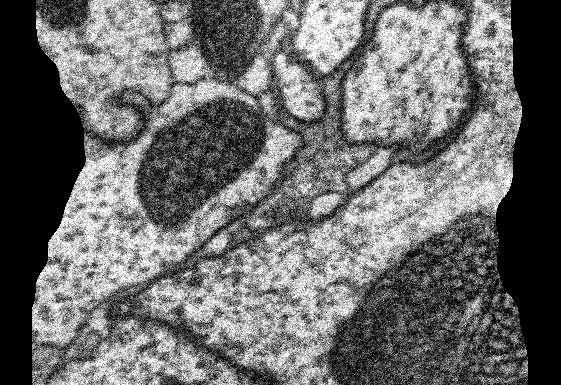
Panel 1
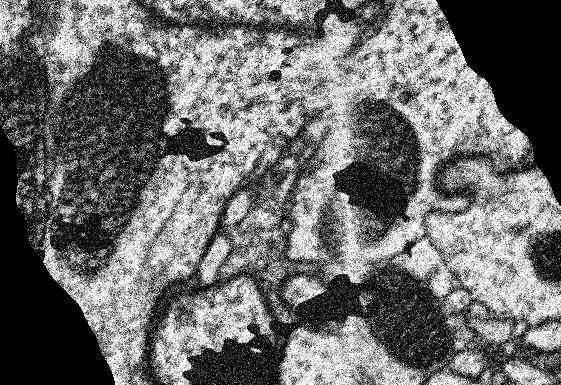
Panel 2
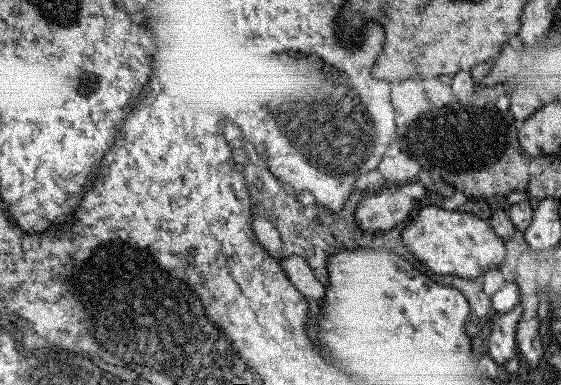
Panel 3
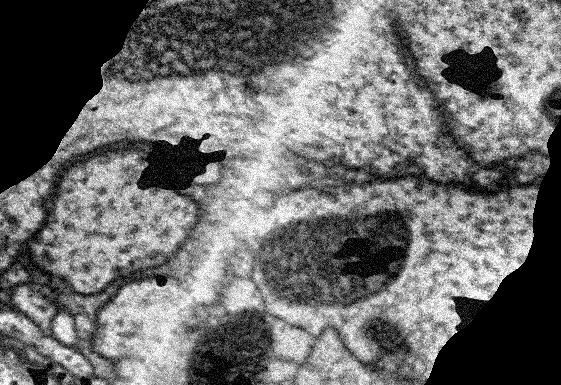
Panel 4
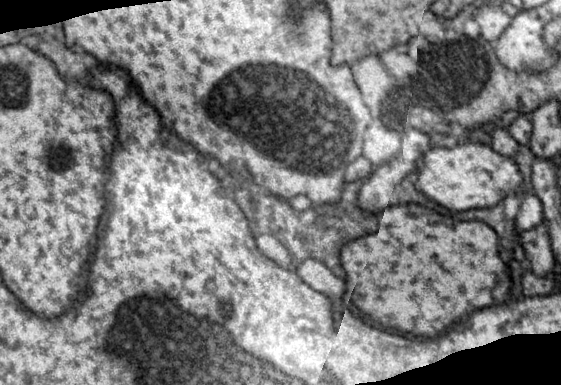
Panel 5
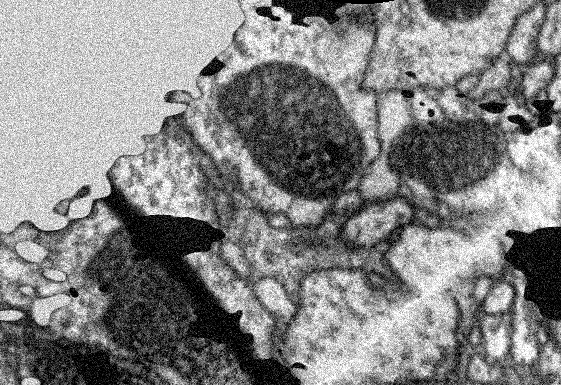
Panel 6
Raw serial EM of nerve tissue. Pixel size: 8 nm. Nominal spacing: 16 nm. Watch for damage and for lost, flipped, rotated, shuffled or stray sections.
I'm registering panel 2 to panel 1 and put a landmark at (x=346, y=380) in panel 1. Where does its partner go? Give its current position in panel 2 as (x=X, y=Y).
(x=138, y=61)

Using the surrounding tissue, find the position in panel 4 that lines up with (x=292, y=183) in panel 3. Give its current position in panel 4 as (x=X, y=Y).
(x=285, y=198)

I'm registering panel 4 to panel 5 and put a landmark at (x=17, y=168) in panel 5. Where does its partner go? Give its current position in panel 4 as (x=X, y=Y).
(x=510, y=50)

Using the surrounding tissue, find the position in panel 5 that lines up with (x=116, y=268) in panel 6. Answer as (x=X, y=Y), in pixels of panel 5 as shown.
(x=133, y=337)

